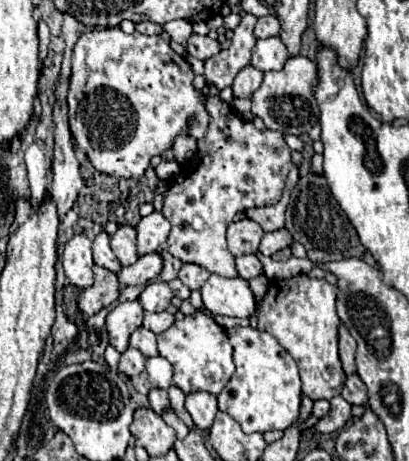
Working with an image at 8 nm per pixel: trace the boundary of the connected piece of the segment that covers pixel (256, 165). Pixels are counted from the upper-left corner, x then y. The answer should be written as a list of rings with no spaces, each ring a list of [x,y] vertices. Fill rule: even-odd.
[[[206,97],[206,111],[210,115],[208,131],[204,139],[198,139],[198,153],[190,163],[190,171],[180,171],[166,187],[164,193],[164,207],[162,215],[170,221],[172,229],[168,235],[168,253],[178,257],[184,263],[196,263],[210,273],[222,275],[222,277],[236,277],[234,257],[228,251],[226,245],[226,231],[234,219],[236,213],[254,209],[254,207],[266,207],[276,205],[282,197],[286,177],[292,167],[292,149],[284,141],[284,135],[280,131],[272,129],[256,129],[252,121],[242,119],[232,105],[220,101],[220,97]]]

